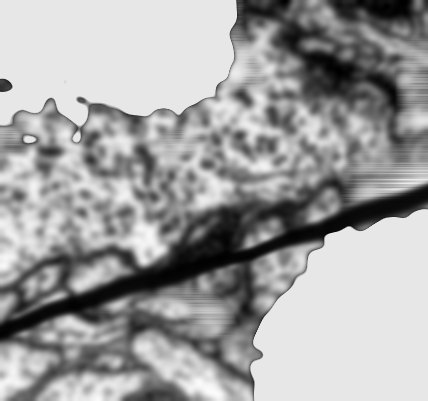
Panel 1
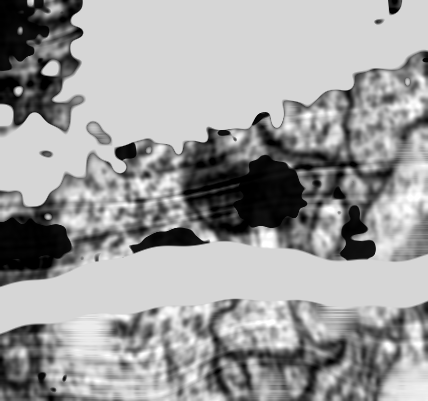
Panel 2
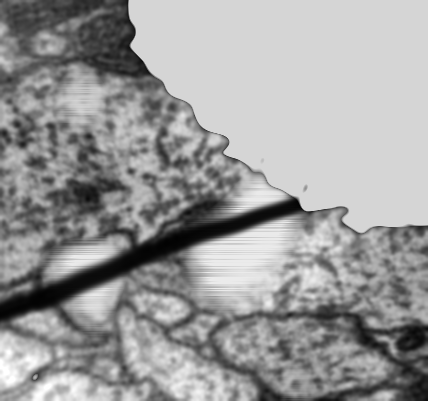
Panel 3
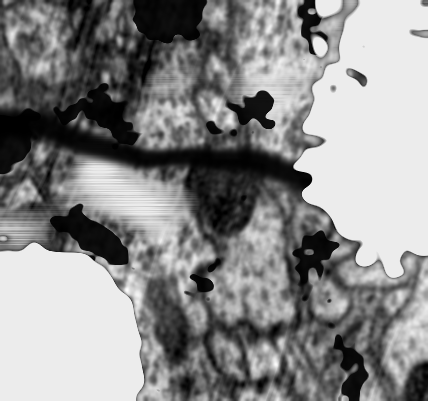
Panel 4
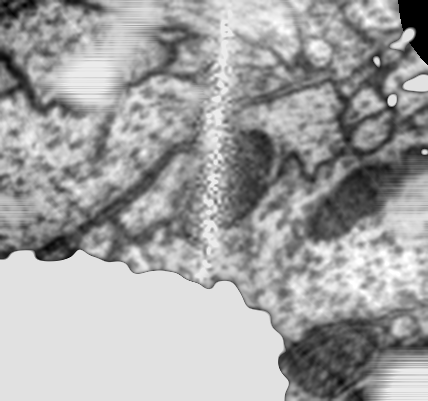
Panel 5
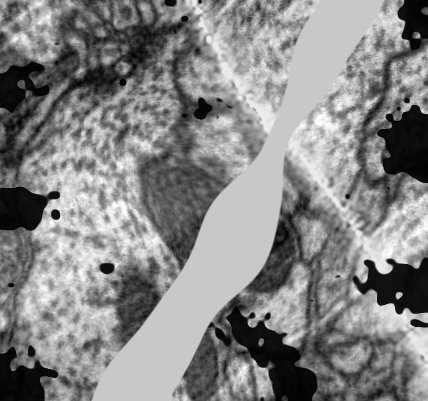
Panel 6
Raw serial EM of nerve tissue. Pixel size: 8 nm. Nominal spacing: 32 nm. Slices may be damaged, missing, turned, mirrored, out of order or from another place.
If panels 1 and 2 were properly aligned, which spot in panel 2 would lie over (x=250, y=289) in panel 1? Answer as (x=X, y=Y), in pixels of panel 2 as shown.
(x=316, y=148)

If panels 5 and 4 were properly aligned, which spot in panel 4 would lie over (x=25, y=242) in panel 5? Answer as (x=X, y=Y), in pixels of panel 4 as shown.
(x=248, y=52)

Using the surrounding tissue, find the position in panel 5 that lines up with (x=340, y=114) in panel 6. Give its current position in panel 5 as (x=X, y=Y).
(x=104, y=121)

